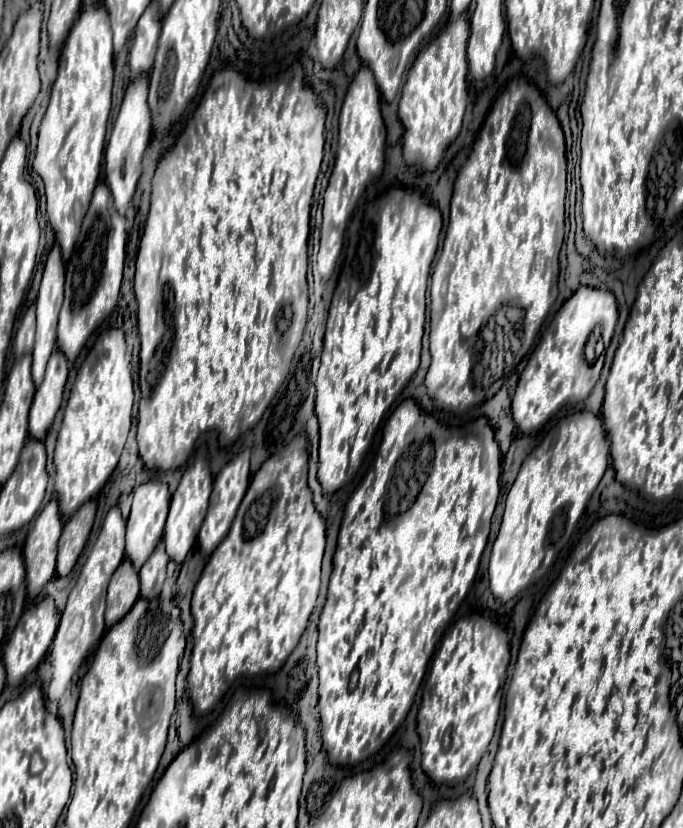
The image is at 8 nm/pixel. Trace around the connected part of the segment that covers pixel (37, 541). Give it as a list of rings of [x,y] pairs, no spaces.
[[[50,501],[40,515],[36,517],[26,545],[24,545],[24,561],[26,561],[26,583],[28,597],[34,601],[44,585],[56,577],[56,545],[62,533],[62,517],[58,509],[58,501]]]

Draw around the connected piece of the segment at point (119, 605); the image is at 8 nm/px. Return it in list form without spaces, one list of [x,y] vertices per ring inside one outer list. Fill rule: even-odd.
[[[126,559],[114,573],[108,589],[108,605],[106,605],[106,627],[116,625],[126,613],[132,609],[136,599],[140,597],[140,579],[132,563]]]

